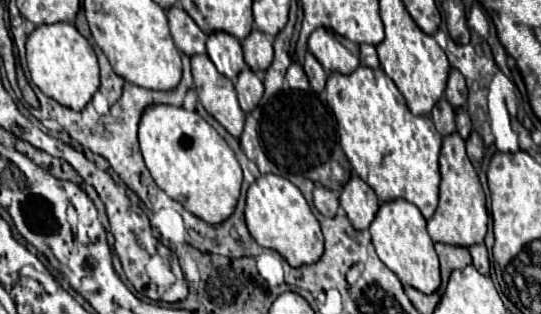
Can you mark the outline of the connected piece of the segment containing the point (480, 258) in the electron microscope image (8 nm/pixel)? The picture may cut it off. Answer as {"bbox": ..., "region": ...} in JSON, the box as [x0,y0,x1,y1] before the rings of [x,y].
{"bbox":[469,243,491,275],"region":[[[483,243],[473,245],[473,247],[469,247],[469,253],[473,257],[473,265],[477,267],[477,271],[481,271],[481,275],[489,275],[491,263],[489,263],[489,253],[487,253],[485,245]]]}

